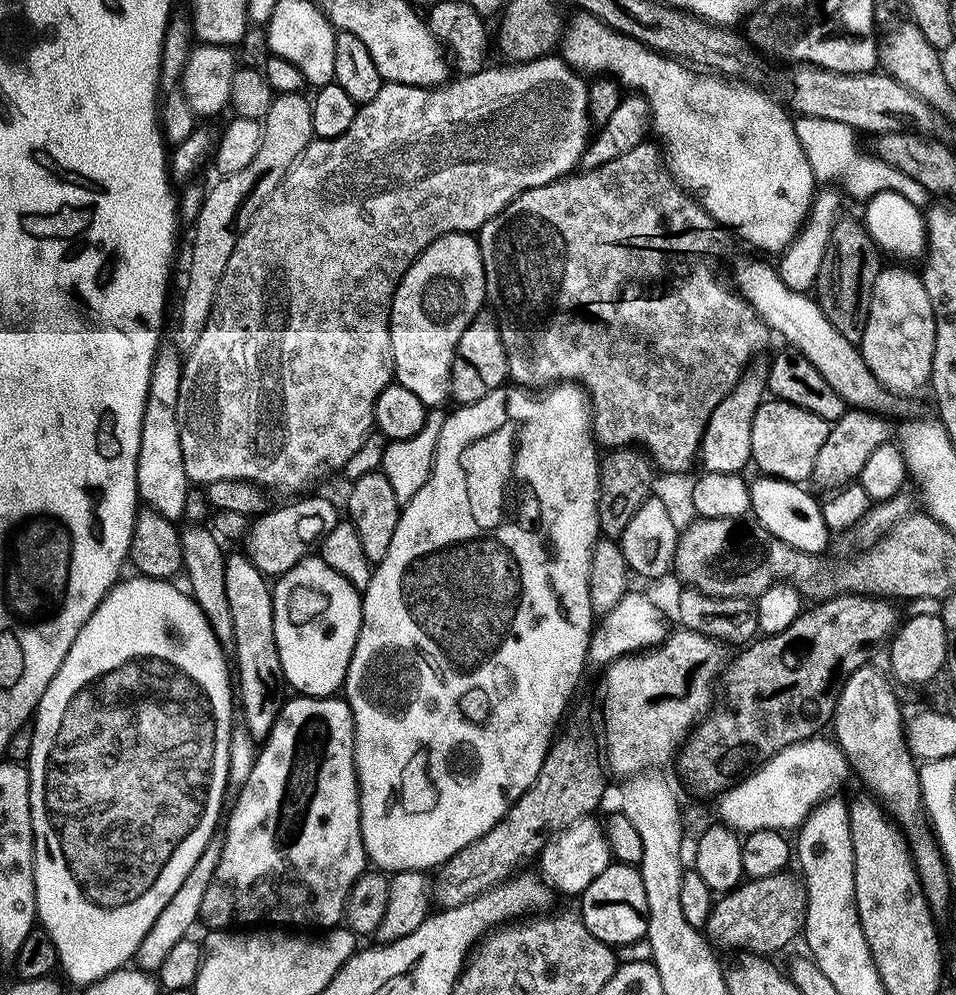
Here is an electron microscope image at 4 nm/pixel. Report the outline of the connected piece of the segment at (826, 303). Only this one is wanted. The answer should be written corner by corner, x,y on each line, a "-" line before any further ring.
837,219
825,257
822,258
821,269
818,270
814,297
835,329
856,345
859,345
866,326
868,304
872,301
874,282
882,267
880,259
880,249
868,239
868,233
859,219

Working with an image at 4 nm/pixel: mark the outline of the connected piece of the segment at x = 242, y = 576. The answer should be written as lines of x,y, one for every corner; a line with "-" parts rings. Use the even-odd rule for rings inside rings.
229,553
225,566
226,596
232,614
232,648
236,650
234,664
238,666
238,696
244,699
246,727
253,740
268,739
274,722
280,716
282,697
286,692
284,671
274,642
274,618
271,585
263,572
258,571
245,553
-
281,695
281,696
280,696

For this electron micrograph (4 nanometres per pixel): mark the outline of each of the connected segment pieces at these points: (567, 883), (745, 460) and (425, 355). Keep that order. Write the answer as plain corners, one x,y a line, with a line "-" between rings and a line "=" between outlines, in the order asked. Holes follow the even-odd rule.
595,815
582,816
570,822
561,832
557,832
545,844
538,857
539,875
545,884
557,893
565,892
572,898
579,897
580,893
613,863
614,857
608,848
607,838
604,833
604,824
596,821
-
560,891
560,892
559,892
=
753,362
742,374
738,386
718,402
718,410
710,416
710,422
704,431
704,437
700,439
700,451
698,453
698,464
704,472
722,472
737,474
743,473
744,467
749,467
752,459
752,423
754,416
761,404
766,399
768,387
767,363
=
451,232
438,238
406,270
392,299
390,314
390,342
394,350
396,367
395,383
401,384
421,399
428,410
439,404
449,403
452,394
452,363
456,358
456,347
466,326
482,311
486,304
484,290
484,267
482,254
475,235
467,232

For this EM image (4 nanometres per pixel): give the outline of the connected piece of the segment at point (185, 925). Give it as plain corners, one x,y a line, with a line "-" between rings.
213,838
206,846
206,850
202,850
202,858
198,858
198,862
194,862
194,870
190,870
190,874
186,874
186,882
182,882
182,886
178,886
174,898
170,898
170,902
166,902
162,914
158,914
158,918
154,918
154,926
150,926
146,938
142,938
134,957
135,967
139,968
141,972
159,973
162,962
166,962
167,956
170,955
170,949
176,943
185,940
191,933
188,931
198,924
202,898
206,898
206,889
210,886
210,878
214,878
214,870
218,870
218,858
221,854
222,843
219,839

